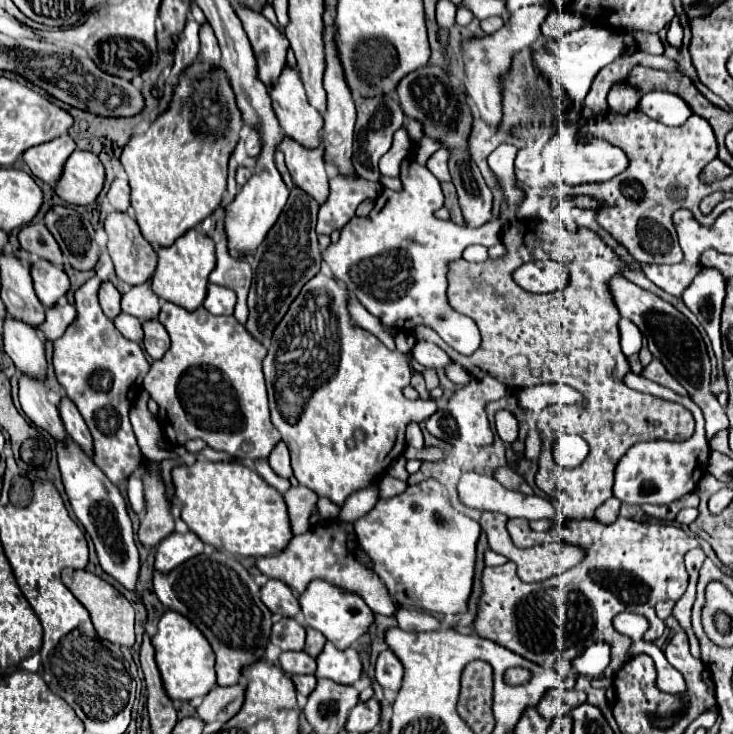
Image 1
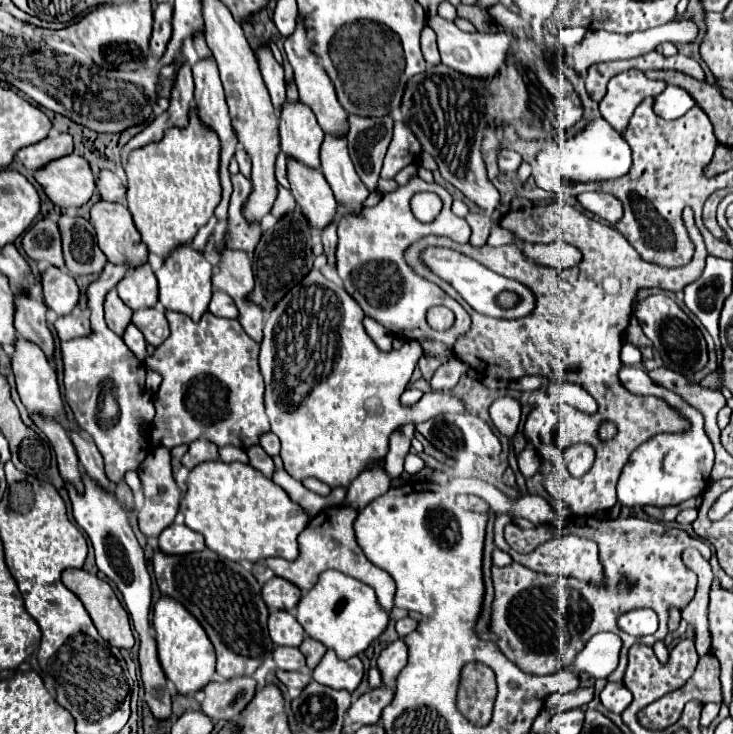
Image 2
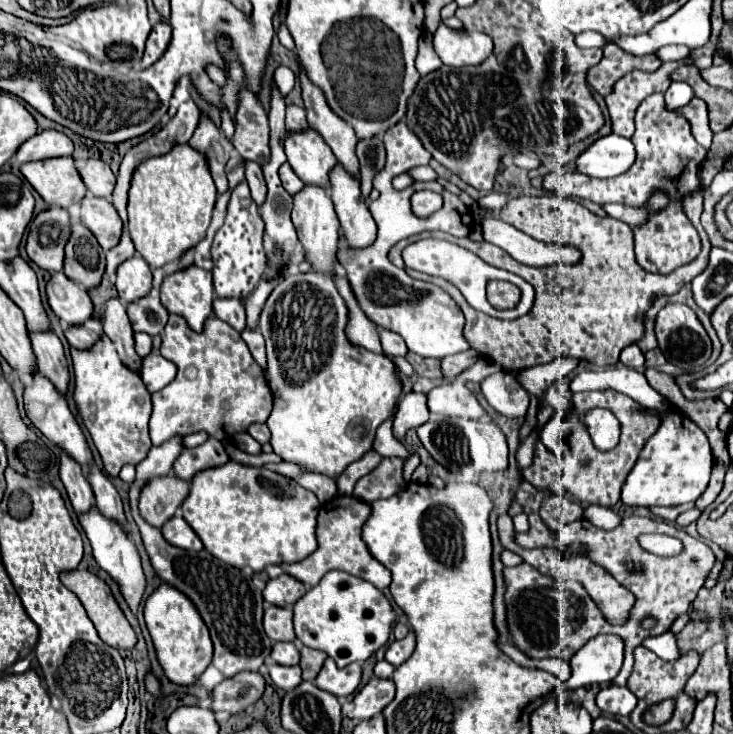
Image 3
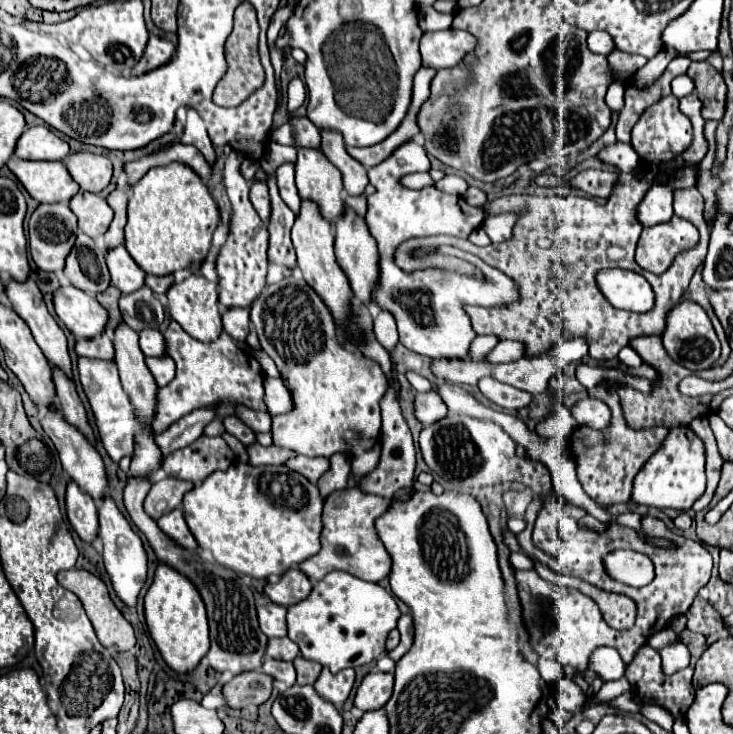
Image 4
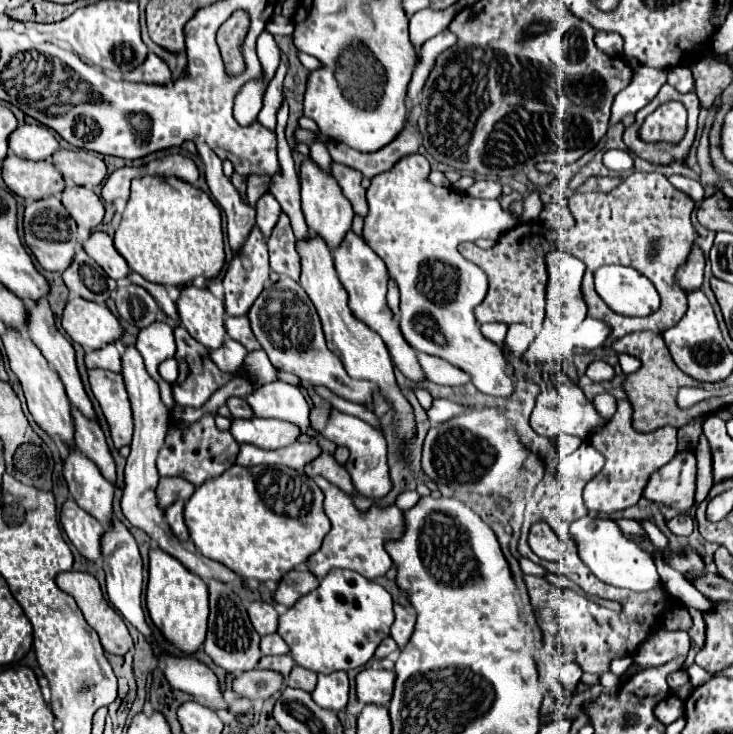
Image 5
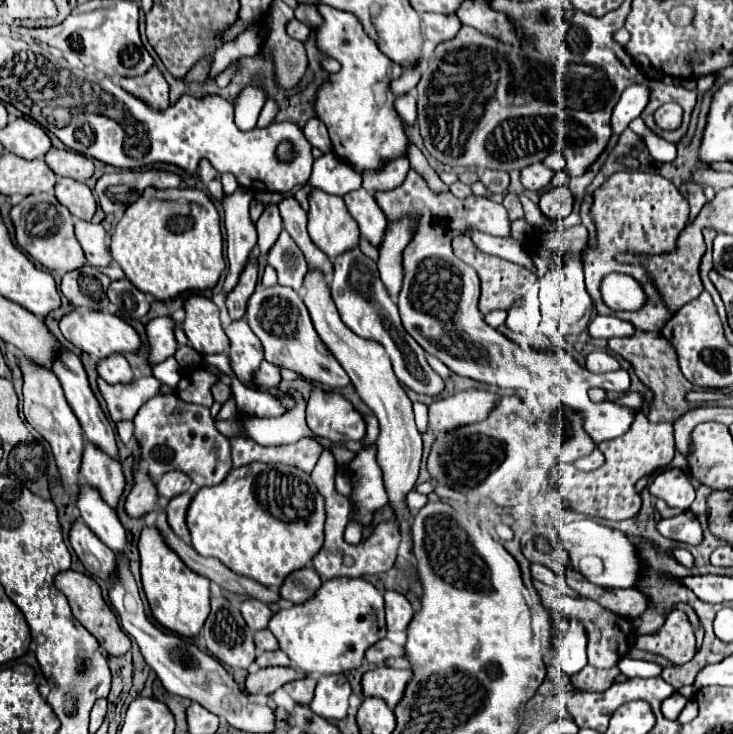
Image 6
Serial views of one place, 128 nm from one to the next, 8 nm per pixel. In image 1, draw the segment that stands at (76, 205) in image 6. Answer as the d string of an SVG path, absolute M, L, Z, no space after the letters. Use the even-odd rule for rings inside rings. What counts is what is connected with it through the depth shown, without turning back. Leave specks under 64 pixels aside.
M108 212L104 220L108 254L116 274L130 286L146 282L156 270L156 252L144 240L138 222L126 212Z

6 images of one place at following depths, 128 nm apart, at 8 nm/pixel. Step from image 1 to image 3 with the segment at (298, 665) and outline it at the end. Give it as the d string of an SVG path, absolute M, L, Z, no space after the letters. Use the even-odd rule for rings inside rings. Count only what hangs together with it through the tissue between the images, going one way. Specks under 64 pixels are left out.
M276 642L272 646L272 654L270 656L274 658L274 662L284 664L284 666L294 666L300 660L298 646L294 642Z

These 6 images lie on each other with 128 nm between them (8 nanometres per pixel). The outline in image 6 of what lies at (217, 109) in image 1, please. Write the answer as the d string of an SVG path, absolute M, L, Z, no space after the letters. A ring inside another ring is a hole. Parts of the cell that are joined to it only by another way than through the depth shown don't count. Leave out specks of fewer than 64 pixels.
M148 188L142 198L130 204L124 218L118 222L108 246L110 256L120 264L126 278L144 294L152 294L156 300L170 300L182 292L214 288L224 272L222 256L222 232L220 216L212 200L200 190L154 190ZM174 214L186 214L194 218L194 226L188 232L176 234L168 230L168 222Z

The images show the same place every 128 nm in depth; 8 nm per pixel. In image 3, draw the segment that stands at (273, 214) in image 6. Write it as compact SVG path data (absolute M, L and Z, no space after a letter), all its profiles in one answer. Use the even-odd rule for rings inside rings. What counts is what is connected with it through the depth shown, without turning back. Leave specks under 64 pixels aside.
M246 162L246 182L250 186L252 200L258 204L258 208L264 204L266 198L266 182L262 176L262 168L256 162Z

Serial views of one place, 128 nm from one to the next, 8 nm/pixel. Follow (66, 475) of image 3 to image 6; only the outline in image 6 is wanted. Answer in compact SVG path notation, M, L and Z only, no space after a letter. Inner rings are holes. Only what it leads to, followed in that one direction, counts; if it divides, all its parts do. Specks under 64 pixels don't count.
M82 520L72 524L70 544L92 576L110 580L116 574L116 554L108 546L100 544L100 538L94 536Z

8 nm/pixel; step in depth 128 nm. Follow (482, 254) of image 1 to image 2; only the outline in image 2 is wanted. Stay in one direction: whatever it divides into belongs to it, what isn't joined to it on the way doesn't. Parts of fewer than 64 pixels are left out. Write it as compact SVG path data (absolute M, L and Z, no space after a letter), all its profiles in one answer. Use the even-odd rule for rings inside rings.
M480 212L468 214L468 216L466 216L466 220L468 220L470 228L472 228L470 244L474 244L474 246L482 246L482 244L486 244L486 238L488 238L488 234L490 234L492 222L490 222L484 214L480 214Z

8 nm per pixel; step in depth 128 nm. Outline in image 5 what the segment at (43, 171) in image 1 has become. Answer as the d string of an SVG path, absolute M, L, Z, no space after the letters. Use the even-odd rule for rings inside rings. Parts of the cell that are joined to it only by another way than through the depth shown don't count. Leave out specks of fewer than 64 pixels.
M22 124L8 136L8 148L24 160L48 160L58 148L52 130L40 124Z

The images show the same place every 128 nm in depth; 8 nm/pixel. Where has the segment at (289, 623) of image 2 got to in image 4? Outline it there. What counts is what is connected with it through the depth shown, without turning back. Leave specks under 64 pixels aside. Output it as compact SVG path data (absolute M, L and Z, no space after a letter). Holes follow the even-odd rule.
M262 604L256 608L258 612L258 624L260 630L268 636L268 638L282 638L286 636L286 608L284 606L276 606L276 604Z

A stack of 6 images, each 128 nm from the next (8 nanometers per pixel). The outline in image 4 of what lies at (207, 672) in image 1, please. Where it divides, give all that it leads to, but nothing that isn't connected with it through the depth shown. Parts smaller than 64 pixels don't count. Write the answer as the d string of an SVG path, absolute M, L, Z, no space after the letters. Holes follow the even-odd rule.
M158 562L154 582L144 598L144 612L150 636L154 638L166 664L176 672L188 672L198 666L200 658L210 648L210 640L204 600L200 592L196 592L196 586L186 576L180 576L180 572L174 572L168 564Z

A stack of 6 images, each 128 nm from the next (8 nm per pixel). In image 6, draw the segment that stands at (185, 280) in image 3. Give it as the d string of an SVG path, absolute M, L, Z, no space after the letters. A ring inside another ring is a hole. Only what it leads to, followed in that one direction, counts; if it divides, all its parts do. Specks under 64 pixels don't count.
M190 296L184 308L186 308L186 318L182 328L192 348L202 356L228 352L230 340L220 324L218 306L204 296Z

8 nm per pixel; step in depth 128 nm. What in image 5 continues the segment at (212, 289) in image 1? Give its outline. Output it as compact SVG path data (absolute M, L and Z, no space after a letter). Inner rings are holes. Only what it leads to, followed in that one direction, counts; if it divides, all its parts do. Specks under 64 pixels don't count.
M246 316L226 318L226 332L228 332L228 336L232 340L240 342L248 352L260 350L260 342L252 336L252 330L250 330L250 324L248 324L248 318Z

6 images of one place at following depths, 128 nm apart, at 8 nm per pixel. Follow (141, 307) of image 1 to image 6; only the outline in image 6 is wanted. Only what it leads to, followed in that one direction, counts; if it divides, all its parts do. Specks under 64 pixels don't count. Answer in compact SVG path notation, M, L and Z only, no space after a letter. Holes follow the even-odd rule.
M76 220L74 222L74 232L76 238L92 266L108 266L110 254L106 246L106 230L102 224L92 224L86 220Z

